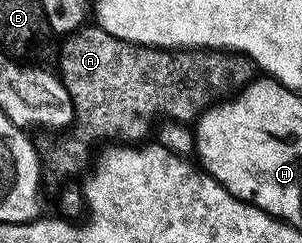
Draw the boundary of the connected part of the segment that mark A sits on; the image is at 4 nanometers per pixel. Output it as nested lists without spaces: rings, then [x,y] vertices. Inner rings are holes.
[[[87,26],[65,37],[63,44],[66,45],[60,48],[60,79],[75,107],[72,138],[54,141],[55,137],[46,132],[33,139],[34,148],[43,161],[43,173],[49,189],[60,190],[77,179],[76,176],[81,177],[89,171],[95,140],[134,146],[147,139],[145,136],[149,134],[154,120],[165,118],[177,124],[193,125],[208,109],[239,95],[256,79],[254,63],[241,54],[158,51],[157,48],[138,47],[116,37],[105,36],[94,26]],[[145,88],[154,92],[154,96],[162,96],[162,100],[142,100]]]

